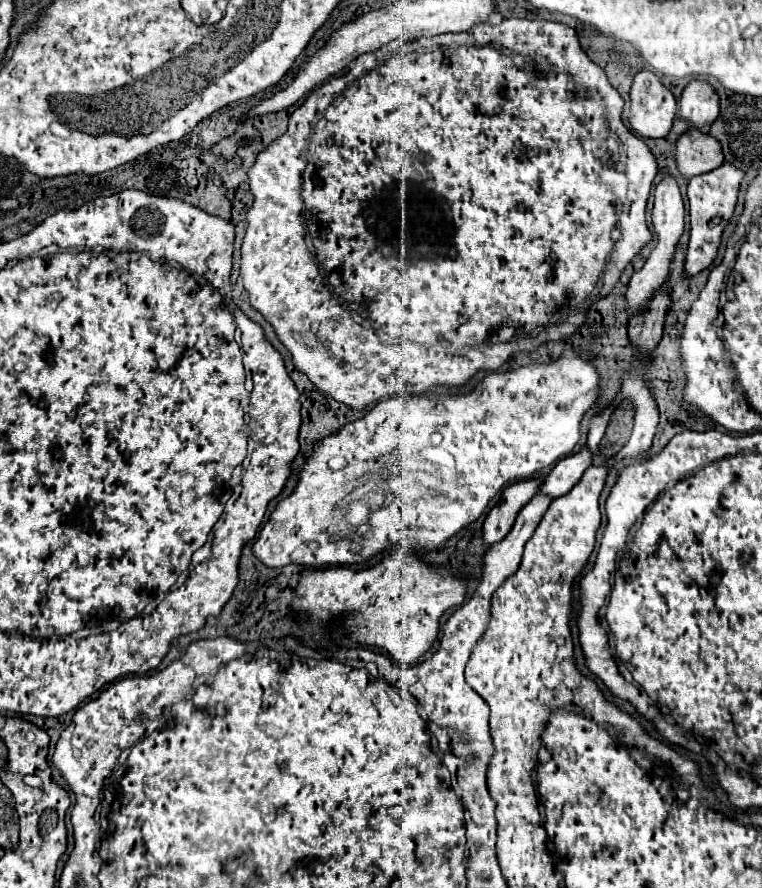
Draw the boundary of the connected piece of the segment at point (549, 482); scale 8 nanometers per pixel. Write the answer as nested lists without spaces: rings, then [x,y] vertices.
[[[582,449],[576,455],[568,455],[560,459],[556,467],[548,473],[548,477],[542,481],[538,493],[548,495],[552,499],[562,497],[580,481],[582,473],[590,467],[590,459],[592,457],[588,457],[588,449]]]

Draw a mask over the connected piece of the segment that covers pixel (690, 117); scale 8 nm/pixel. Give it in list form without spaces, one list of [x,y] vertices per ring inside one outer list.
[[[692,81],[684,87],[678,101],[678,115],[688,123],[690,129],[704,131],[718,117],[718,95],[708,83]]]

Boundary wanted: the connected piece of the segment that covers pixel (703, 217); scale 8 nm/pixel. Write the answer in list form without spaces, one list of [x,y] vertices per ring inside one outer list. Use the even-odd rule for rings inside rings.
[[[720,165],[720,169],[714,169],[712,173],[694,177],[688,183],[688,201],[690,201],[690,243],[688,253],[684,261],[684,277],[692,277],[700,271],[704,271],[716,257],[716,251],[720,247],[722,229],[726,227],[726,221],[730,221],[732,211],[736,207],[738,187],[742,181],[742,173],[738,173],[732,165]]]

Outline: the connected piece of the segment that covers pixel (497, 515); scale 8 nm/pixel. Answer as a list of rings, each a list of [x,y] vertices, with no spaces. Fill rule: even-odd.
[[[524,479],[504,489],[502,499],[492,507],[484,521],[484,545],[490,547],[494,543],[500,543],[508,535],[518,511],[536,495],[536,485],[540,485],[540,479]]]

